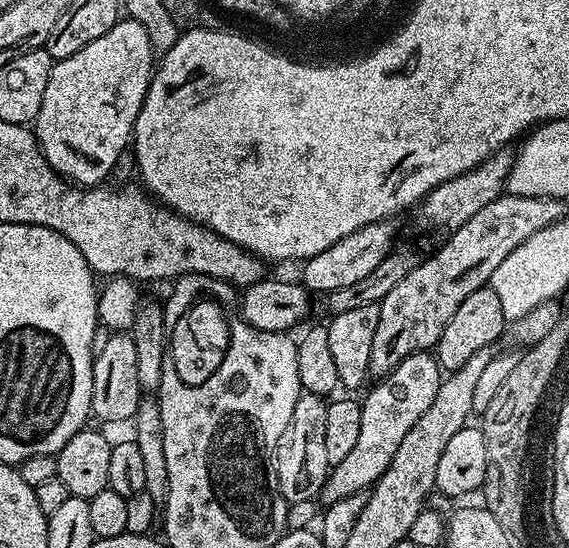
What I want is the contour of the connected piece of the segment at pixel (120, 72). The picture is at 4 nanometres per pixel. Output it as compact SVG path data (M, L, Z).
M120 18L100 38L83 46L69 58L56 61L50 70L41 110L33 121L33 131L43 157L65 180L80 187L96 187L112 175L119 154L128 149L155 69L155 51L145 34L145 26L130 18Z

